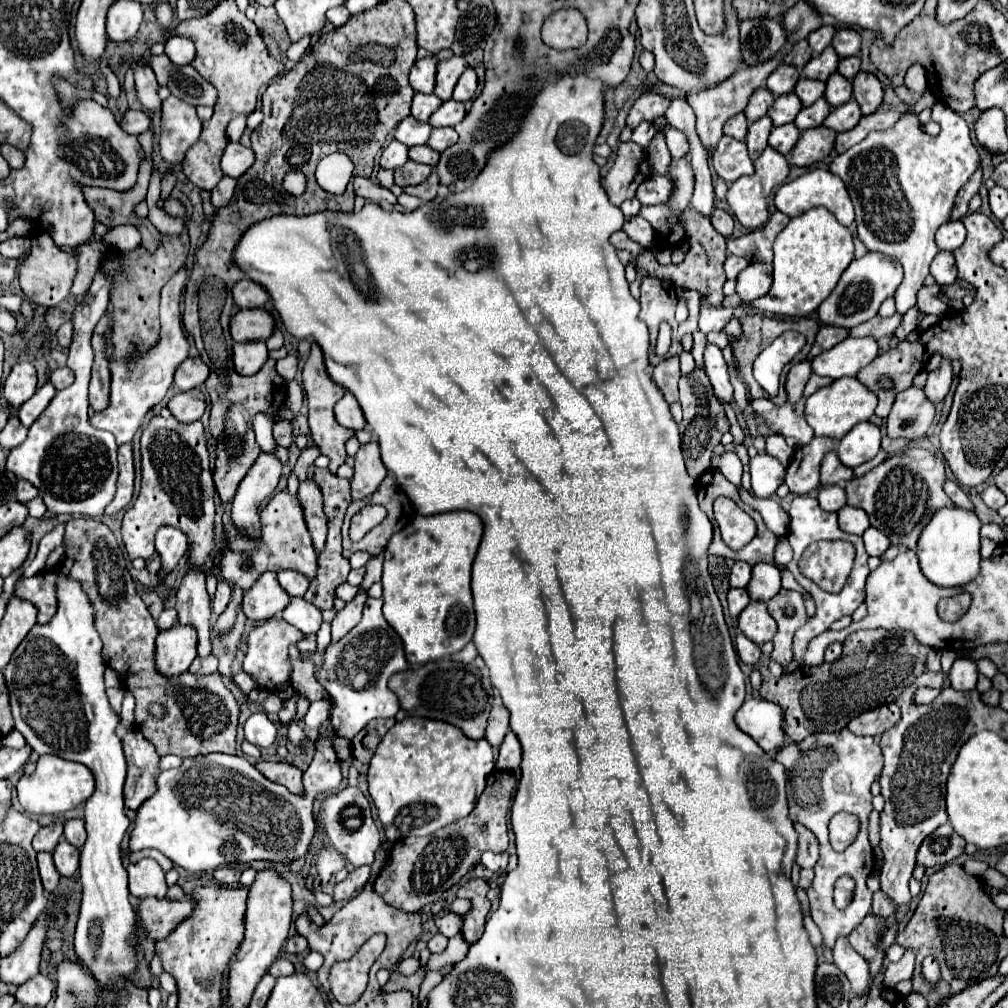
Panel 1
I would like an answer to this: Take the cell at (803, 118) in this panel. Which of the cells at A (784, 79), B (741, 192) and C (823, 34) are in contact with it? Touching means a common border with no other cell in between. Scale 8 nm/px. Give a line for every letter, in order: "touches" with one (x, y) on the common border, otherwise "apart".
A: apart
B: apart
C: apart

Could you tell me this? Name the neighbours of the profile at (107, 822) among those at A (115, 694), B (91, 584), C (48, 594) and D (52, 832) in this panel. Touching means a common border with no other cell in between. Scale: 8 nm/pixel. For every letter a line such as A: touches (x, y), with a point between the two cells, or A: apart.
A: touches (109, 704)
B: touches (94, 615)
C: touches (55, 596)
D: apart

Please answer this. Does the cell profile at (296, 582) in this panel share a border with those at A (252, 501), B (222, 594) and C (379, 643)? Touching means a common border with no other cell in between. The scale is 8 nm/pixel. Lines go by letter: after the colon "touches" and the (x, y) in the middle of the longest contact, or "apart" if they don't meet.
A: apart
B: apart
C: apart

